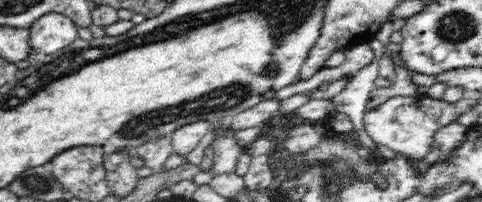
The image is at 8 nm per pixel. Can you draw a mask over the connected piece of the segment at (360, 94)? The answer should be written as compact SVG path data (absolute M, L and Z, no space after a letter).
M374 37L369 40L372 52L374 52L374 61L358 70L351 77L350 83L331 100L336 107L336 111L346 113L353 122L354 134L364 146L374 150L374 141L366 131L363 117L365 115L365 105L369 93L376 87L374 79L378 73L378 63L381 60L386 49L382 42Z

